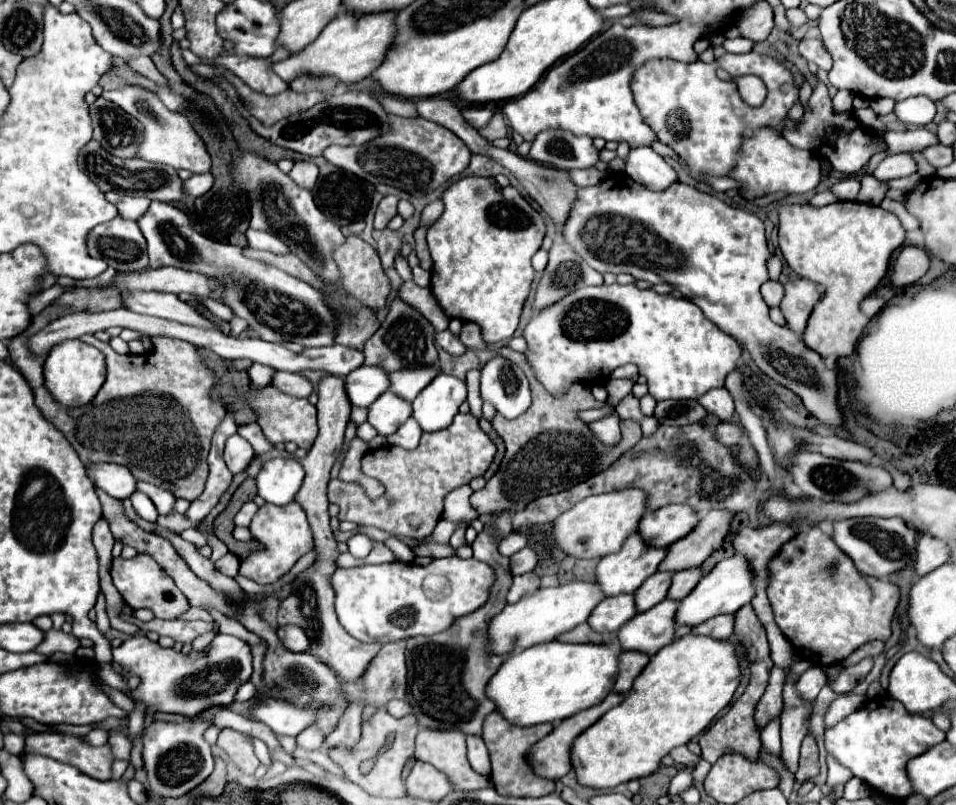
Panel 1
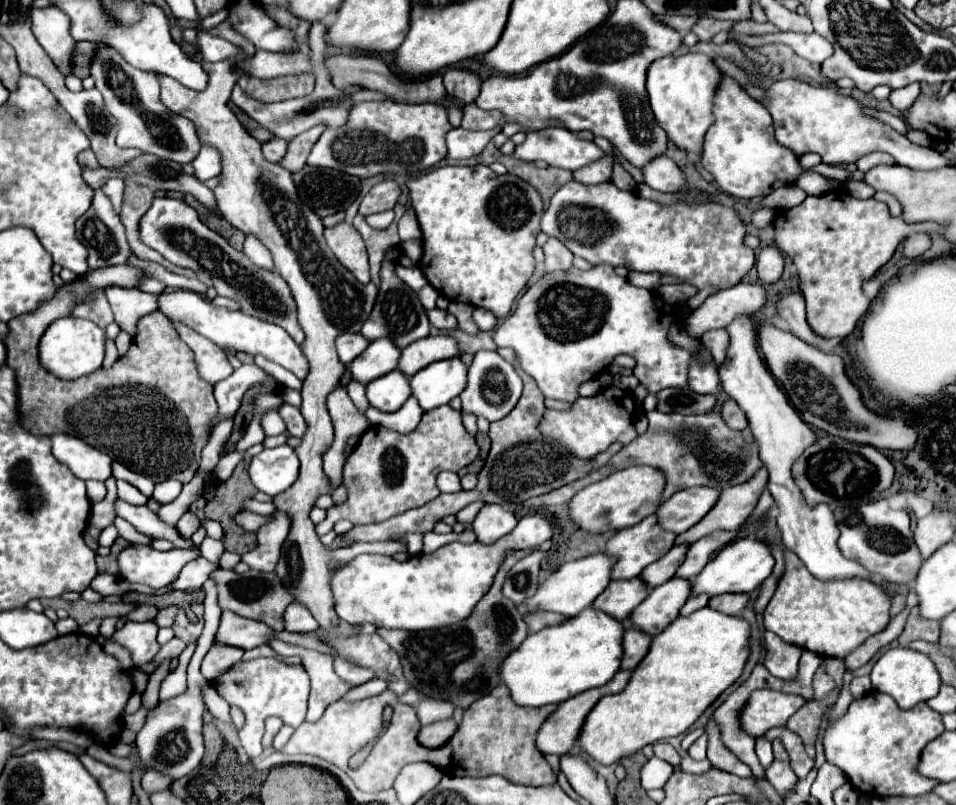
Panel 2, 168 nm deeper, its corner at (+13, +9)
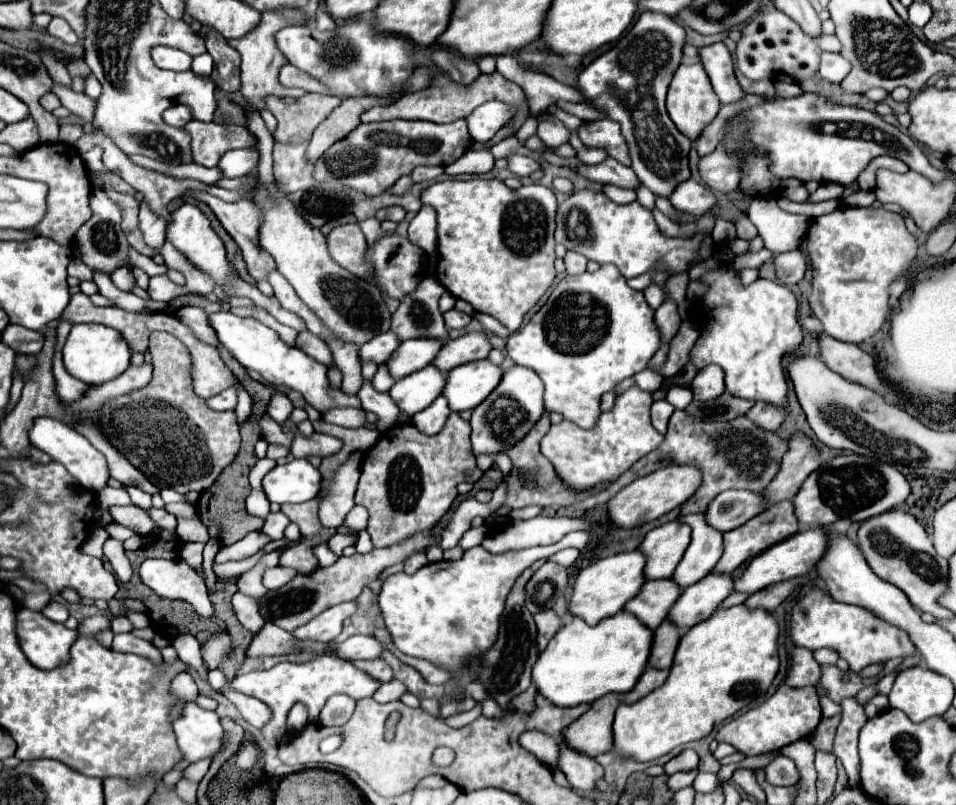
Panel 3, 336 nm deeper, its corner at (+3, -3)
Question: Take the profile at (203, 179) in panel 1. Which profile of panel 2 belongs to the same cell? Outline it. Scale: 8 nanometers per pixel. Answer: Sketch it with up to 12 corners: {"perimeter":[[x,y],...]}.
{"perimeter":[[202,147],[192,161],[194,177],[200,181],[220,173],[220,155],[212,147]]}

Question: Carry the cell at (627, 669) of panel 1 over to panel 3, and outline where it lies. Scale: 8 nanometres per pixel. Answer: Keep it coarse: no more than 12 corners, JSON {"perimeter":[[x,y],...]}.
{"perimeter":[[666,619],[654,631],[650,667],[670,669],[680,629]]}

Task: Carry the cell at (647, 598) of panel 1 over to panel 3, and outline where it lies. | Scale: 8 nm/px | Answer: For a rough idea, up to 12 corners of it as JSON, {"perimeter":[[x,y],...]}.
{"perimeter":[[704,515],[678,519],[692,543],[674,571],[680,587],[712,573],[724,551],[722,533]]}

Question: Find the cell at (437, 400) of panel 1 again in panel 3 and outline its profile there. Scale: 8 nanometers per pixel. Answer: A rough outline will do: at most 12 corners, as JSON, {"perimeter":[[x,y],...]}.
{"perimeter":[[488,359],[454,367],[442,395],[452,411],[474,409],[496,389]]}

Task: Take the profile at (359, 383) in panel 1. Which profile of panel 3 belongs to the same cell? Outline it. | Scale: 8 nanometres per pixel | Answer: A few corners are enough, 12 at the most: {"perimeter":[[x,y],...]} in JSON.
{"perimeter":[[402,341],[386,361],[390,375],[400,379],[436,359],[446,341]]}

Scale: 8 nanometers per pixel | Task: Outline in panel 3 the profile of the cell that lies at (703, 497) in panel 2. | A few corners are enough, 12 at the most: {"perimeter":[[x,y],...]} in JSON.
{"perimeter":[[730,489],[706,511],[718,531],[744,525],[766,509],[762,493]]}

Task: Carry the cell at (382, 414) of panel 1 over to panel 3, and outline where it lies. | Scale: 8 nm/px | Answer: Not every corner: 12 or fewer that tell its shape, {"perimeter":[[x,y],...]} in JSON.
{"perimeter":[[434,365],[398,379],[390,395],[412,417],[442,393]]}

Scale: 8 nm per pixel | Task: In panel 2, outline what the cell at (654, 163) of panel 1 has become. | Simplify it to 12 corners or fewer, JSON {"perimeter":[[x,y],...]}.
{"perimeter":[[666,155],[640,167],[644,183],[674,193],[686,187],[682,171]]}

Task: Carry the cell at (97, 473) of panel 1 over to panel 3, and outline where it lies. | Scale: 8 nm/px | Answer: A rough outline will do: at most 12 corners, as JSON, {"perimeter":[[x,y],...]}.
{"perimeter":[[36,417],[30,443],[88,491],[108,481],[106,457],[72,425]]}

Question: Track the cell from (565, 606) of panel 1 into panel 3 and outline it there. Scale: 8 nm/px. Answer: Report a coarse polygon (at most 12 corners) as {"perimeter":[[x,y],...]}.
{"perimeter":[[618,553],[576,577],[570,611],[588,625],[640,589],[644,553]]}

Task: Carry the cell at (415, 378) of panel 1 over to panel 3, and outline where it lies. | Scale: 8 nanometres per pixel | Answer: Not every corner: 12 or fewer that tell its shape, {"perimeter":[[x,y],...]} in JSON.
{"perimeter":[[470,331],[450,339],[432,365],[448,373],[486,359],[486,333]]}

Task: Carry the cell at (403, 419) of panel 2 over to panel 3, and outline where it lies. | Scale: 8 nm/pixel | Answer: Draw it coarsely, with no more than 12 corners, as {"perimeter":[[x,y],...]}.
{"perimeter":[[444,395],[414,415],[426,435],[442,431],[452,409]]}

